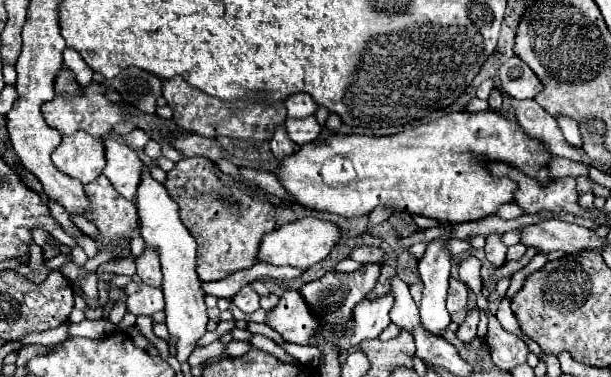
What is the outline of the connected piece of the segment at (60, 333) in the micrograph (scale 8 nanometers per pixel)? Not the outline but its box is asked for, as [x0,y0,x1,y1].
[18,321,73,346]

